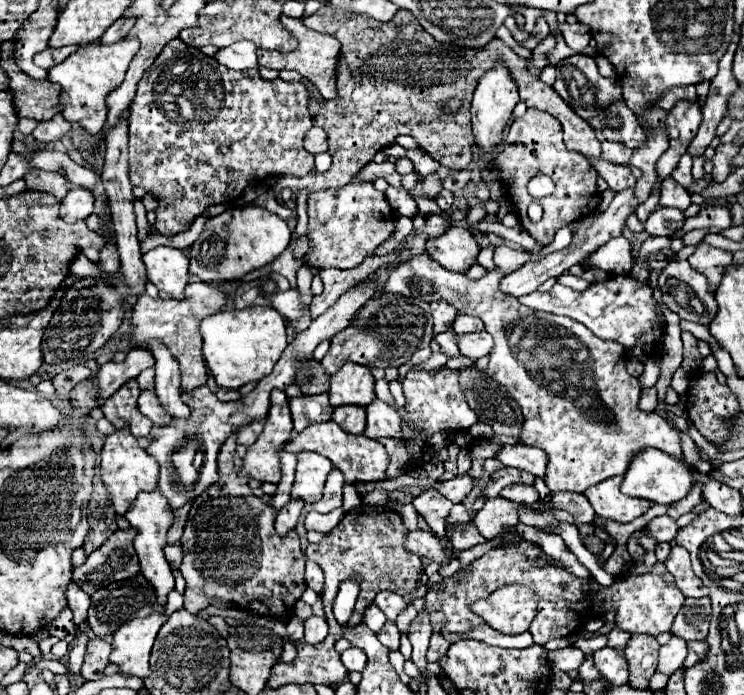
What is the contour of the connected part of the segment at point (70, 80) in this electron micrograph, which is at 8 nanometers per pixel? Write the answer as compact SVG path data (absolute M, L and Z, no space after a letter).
M127 38L109 46L87 44L87 46L79 46L79 50L69 58L65 58L61 64L53 66L49 70L49 80L61 86L63 118L71 122L79 122L89 134L99 132L99 128L103 128L103 122L107 118L105 96L123 82L129 62L137 54L137 50L139 50L139 40L127 40Z

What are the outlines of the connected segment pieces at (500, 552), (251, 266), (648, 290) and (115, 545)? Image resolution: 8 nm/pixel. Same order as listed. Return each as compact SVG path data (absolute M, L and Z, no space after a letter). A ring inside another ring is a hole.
M511 542L493 548L485 556L473 560L467 568L457 570L453 576L443 578L441 584L435 584L425 594L425 614L433 610L441 610L445 614L445 624L441 626L441 634L467 634L469 630L483 626L483 620L471 612L471 604L475 600L489 596L497 586L503 584L529 584L541 596L537 616L531 622L531 636L535 644L545 646L553 638L573 636L585 622L593 618L603 618L607 612L615 612L615 626L629 632L629 634L661 634L669 632L673 618L677 616L679 608L683 606L685 598L679 592L677 584L667 584L665 574L667 568L663 562L655 562L655 566L645 574L627 574L613 580L611 586L601 586L593 578L575 578L571 572L557 568L553 564L535 566L533 562L543 556L543 548L537 542Z
M259 206L231 208L205 222L203 232L195 240L191 250L189 272L197 274L203 282L239 280L247 272L275 262L275 258L289 246L289 242L291 230L287 222L281 220L277 214Z
M623 274L609 276L607 282L591 284L585 292L575 292L567 286L555 284L549 292L525 294L519 298L519 302L529 308L535 308L535 310L569 316L569 318L585 324L591 332L595 332L595 336L599 336L603 340L617 340L625 348L633 348L637 342L641 342L641 346L647 354L653 354L653 338L657 338L657 330L661 328L661 324L657 322L657 316L655 316L653 288L649 284L647 286L637 284L627 274L625 276Z
M133 528L117 530L101 548L87 556L83 566L73 568L73 582L77 582L87 594L93 594L109 582L135 576L139 572L139 562L133 538Z

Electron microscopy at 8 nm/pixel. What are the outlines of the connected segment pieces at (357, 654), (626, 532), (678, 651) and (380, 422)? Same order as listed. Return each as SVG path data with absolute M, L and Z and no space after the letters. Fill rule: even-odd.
M351 646L349 650L345 650L345 652L341 654L341 662L345 664L345 668L347 668L349 672L353 672L353 670L363 672L363 668L365 668L365 664L367 664L367 656L365 656L363 650Z
M655 504L649 512L635 519L633 522L621 524L612 520L604 520L605 531L617 541L617 544L626 545L629 537L636 531L646 527L646 525L659 514L665 514L669 506L665 504Z
M673 636L669 640L669 644L661 646L659 650L659 664L657 664L657 672L671 676L675 670L679 670L683 666L683 660L687 656L687 646L681 638Z
M375 398L367 406L367 428L365 436L379 438L379 436L393 436L401 438L401 416L393 406Z

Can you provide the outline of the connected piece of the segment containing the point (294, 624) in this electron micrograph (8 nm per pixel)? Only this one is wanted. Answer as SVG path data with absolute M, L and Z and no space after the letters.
M293 616L289 622L287 622L287 636L291 642L297 642L297 640L303 640L303 620Z

